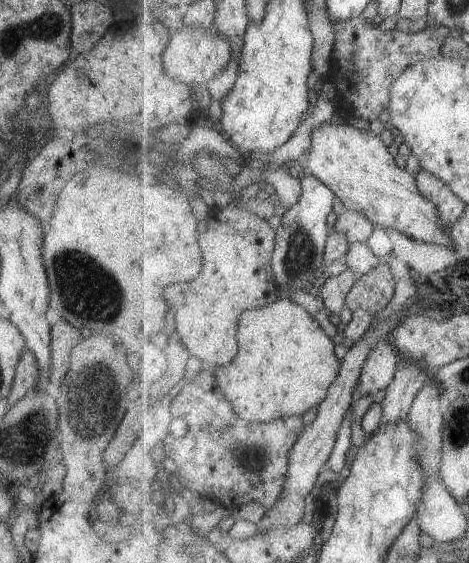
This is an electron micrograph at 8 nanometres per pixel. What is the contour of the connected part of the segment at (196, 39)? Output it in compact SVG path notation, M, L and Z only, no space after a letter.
M184 25L178 31L171 34L172 39L163 53L163 64L166 73L177 80L190 86L211 82L219 72L223 72L232 56L232 44L227 37L215 30L215 27L197 27L195 25Z

